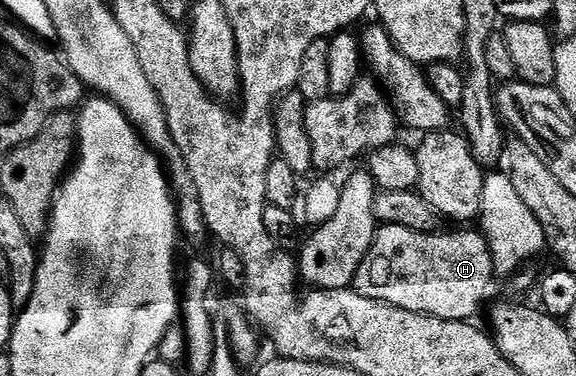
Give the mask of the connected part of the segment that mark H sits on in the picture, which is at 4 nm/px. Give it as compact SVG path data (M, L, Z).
M382 226L376 232L365 259L359 265L353 286L355 292L369 299L384 301L393 307L401 307L405 311L427 313L437 319L471 321L491 289L491 277L496 276L495 264L482 232L475 230L474 233L471 227L456 229L459 229L456 233L418 233L409 231L409 227Z

